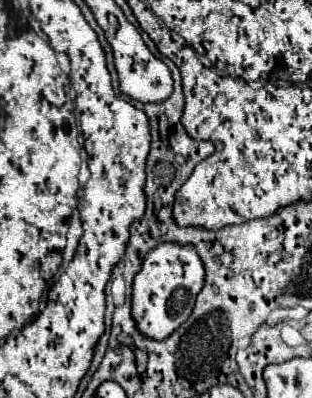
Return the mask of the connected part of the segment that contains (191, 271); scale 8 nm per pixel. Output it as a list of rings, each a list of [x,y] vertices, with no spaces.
[[[172,242],[158,244],[146,254],[132,284],[132,318],[138,332],[152,340],[166,340],[190,316],[202,284],[204,266],[192,246],[180,246]]]

